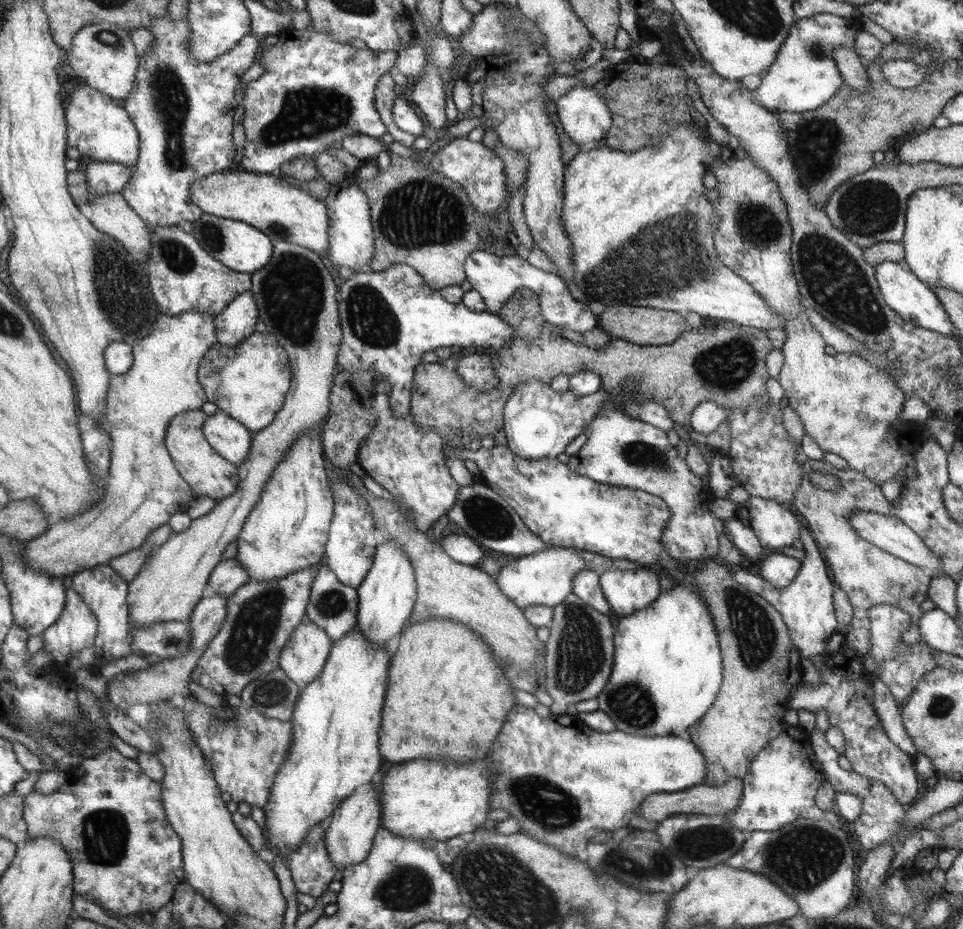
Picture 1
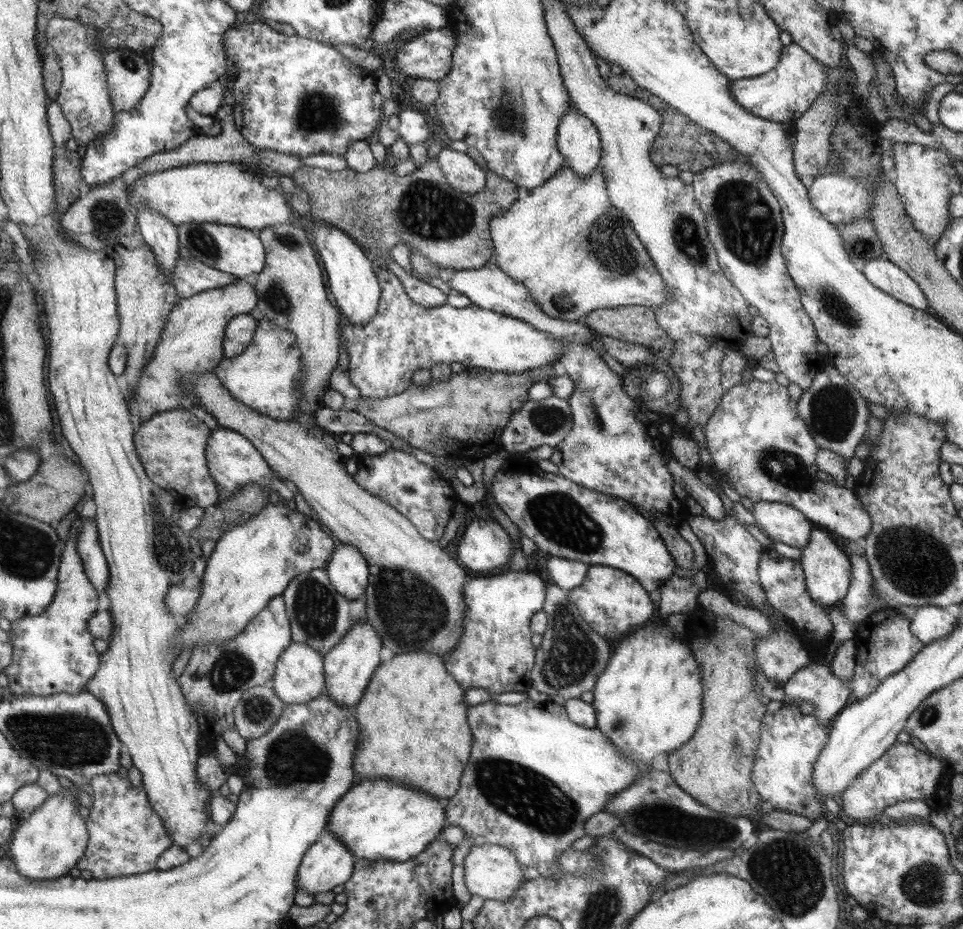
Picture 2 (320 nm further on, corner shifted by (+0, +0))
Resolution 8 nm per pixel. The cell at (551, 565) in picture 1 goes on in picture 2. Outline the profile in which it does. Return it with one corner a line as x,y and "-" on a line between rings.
511,570
490,578
470,577
466,580
464,600
468,603
468,614
464,618
464,634
456,648
442,656
446,669
466,691
470,688
484,688
489,693
526,693
531,688
531,670
535,663
536,649
531,643
532,632
529,624
532,615
543,610
547,586
538,573

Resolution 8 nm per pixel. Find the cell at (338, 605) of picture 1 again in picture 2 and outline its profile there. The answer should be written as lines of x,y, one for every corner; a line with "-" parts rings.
323,568
298,575
282,595
285,608
290,608
290,620
294,620
293,642
308,644
323,656
333,650
356,623
367,620
365,603
338,593

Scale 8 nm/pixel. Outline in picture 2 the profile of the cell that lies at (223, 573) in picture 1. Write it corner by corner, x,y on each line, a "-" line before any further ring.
194,576
188,580
183,580
170,589
165,604
168,604
170,612
173,612
174,616
183,616
185,618
190,611
196,608
200,596
201,579

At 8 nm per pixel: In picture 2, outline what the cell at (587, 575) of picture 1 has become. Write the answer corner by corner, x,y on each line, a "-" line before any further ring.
551,556
546,562
550,582
562,588
572,590
578,588
586,578
589,565
577,560
568,560
562,557

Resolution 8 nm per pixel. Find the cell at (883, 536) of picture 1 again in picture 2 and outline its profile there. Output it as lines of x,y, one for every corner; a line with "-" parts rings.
756,379
750,382
744,382
736,384
736,386
732,386
726,395
721,399
721,404
716,408
712,417
710,417
710,421
708,421
703,427
703,432
706,436
706,444
705,447
709,451
709,454
713,458
714,466
716,470
719,472
719,476
721,479
731,486
740,494
740,496
744,496
744,498
750,498
753,503
755,502
764,502
767,503
781,503
789,505
790,507
796,508
799,512
802,512
802,515
806,517
807,520
812,522
816,522
816,524
820,524
820,526
824,526
831,534
838,534
839,536
843,536
844,538
848,538
849,541
856,541
861,543
862,539
871,531
872,528
872,517
866,513
864,506
861,504
860,500
856,496
856,493
849,488
844,487
843,485
834,485
830,483
823,482
818,479
814,474
817,472
817,464
815,463
815,456
819,452
818,444
814,442
813,437
810,435
810,429
806,426
806,423
800,417
797,410
797,402
790,398
786,383
777,379
771,382
760,382

